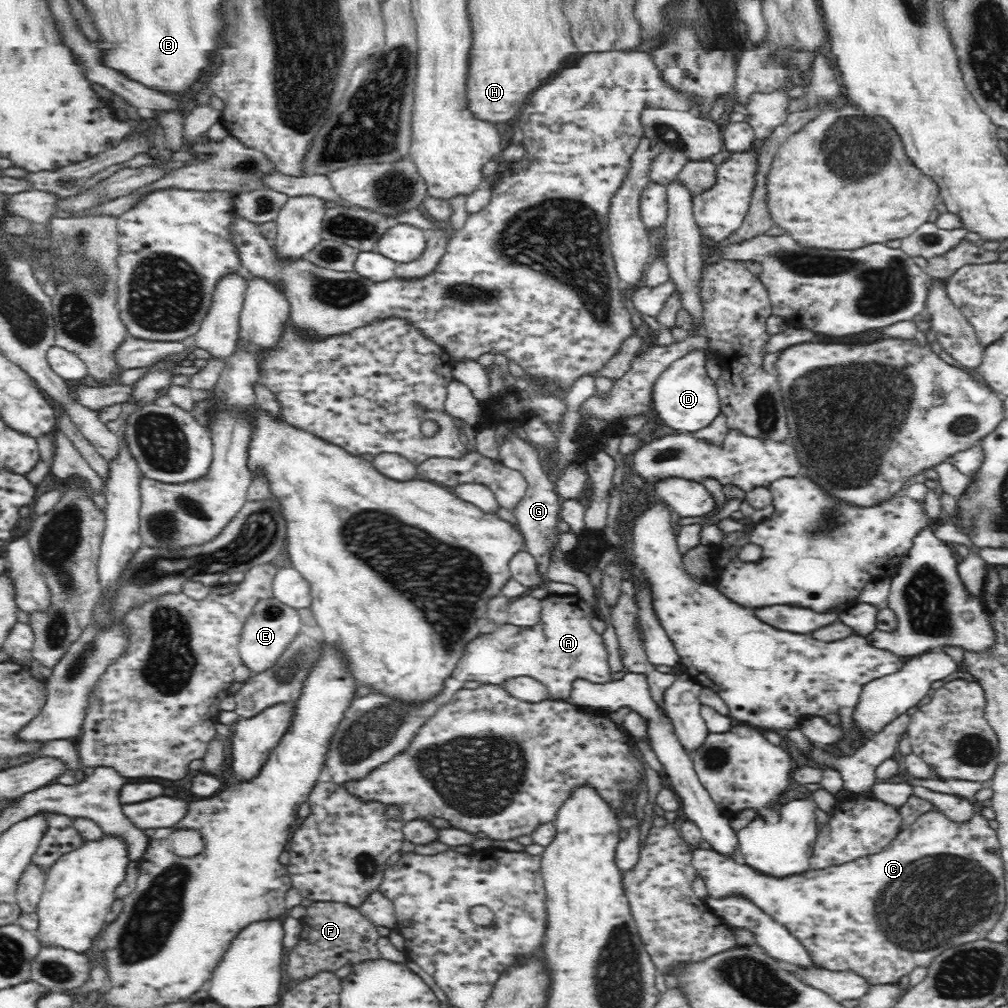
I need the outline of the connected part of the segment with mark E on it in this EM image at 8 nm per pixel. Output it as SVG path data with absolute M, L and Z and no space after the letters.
M272 597L256 603L252 614L248 617L244 630L238 642L236 652L241 663L250 668L252 674L261 673L272 668L277 663L286 646L300 632L301 619L297 609Z

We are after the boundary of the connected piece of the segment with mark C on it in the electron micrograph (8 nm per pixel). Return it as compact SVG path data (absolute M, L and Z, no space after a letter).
M978 807L976 812L972 814L972 818L968 818L964 822L949 819L944 813L934 809L920 814L908 826L903 826L896 838L888 846L883 847L880 852L856 858L856 860L845 862L842 865L829 866L829 868L823 870L810 870L806 873L808 876L800 874L800 876L792 876L792 878L770 878L764 874L758 874L756 870L750 869L746 864L736 863L732 857L724 857L724 855L716 853L712 849L696 847L692 847L690 852L690 855L692 855L690 863L692 863L698 877L706 884L709 896L722 898L726 894L743 894L746 898L755 902L766 914L769 914L773 920L783 924L791 931L806 947L812 960L819 964L820 968L833 971L852 971L867 978L871 985L897 984L902 976L909 975L914 968L928 966L932 962L932 958L940 952L944 952L946 948L984 939L988 936L988 932L995 927L996 920L1000 918L1002 910L1006 908L1005 869L999 853L999 846L996 831L988 825L988 820L980 814Z

